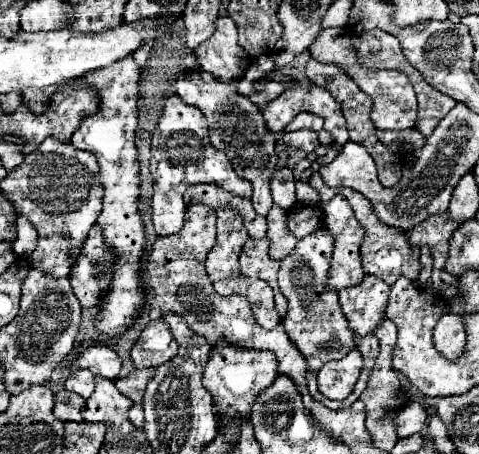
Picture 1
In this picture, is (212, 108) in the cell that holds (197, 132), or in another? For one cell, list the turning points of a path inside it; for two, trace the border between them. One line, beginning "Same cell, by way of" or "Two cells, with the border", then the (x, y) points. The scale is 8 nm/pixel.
Two cells, with the border (176, 93), (184, 103), (197, 106), (206, 116), (211, 144), (225, 154), (233, 165), (235, 172), (241, 178), (248, 180), (253, 185), (253, 190)

